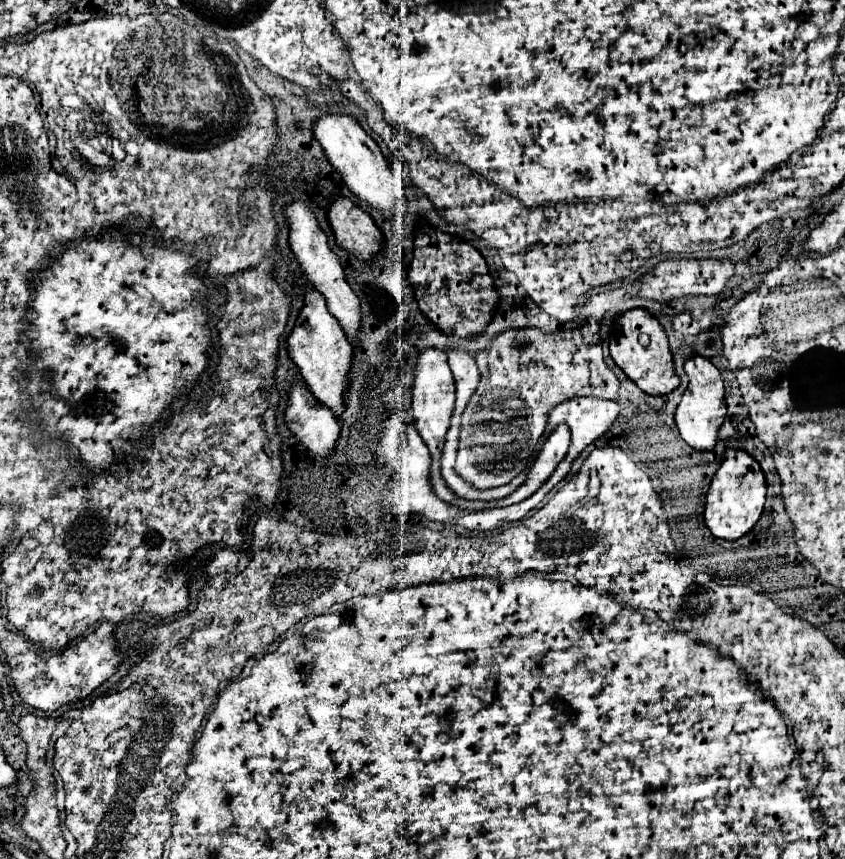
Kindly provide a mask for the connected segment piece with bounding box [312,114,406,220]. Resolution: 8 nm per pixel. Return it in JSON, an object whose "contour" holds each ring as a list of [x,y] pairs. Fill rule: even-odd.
{"contour":[[[324,114],[312,124],[314,138],[322,146],[324,154],[328,156],[328,162],[340,172],[344,184],[364,202],[368,202],[372,208],[378,208],[384,216],[394,216],[398,220],[404,218],[406,210],[396,208],[394,198],[394,178],[388,170],[388,162],[382,156],[378,144],[362,130],[360,122],[354,116],[346,114]]]}

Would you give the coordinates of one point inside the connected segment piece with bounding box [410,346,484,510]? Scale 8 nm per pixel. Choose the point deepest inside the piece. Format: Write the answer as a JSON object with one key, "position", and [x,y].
{"position":[433,390]}

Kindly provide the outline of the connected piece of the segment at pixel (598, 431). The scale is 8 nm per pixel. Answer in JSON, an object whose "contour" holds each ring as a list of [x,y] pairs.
{"contour":[[[576,396],[576,398],[564,400],[564,402],[560,402],[560,404],[556,404],[556,406],[552,408],[552,412],[550,412],[548,418],[554,418],[554,422],[566,422],[566,424],[570,426],[570,432],[572,432],[572,442],[570,442],[570,450],[568,450],[566,458],[558,464],[558,468],[554,470],[554,474],[544,482],[544,486],[542,486],[540,490],[536,490],[536,492],[528,498],[528,500],[534,500],[534,508],[536,508],[536,506],[542,502],[542,498],[566,476],[566,472],[570,470],[572,460],[574,460],[586,446],[590,446],[596,438],[600,438],[600,436],[604,436],[604,434],[608,432],[610,424],[612,424],[614,418],[618,416],[618,412],[620,412],[620,406],[618,406],[614,400],[600,400],[600,398],[586,398],[586,396]]]}

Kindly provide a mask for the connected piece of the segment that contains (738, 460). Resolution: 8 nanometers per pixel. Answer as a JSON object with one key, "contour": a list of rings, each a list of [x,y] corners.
{"contour":[[[726,448],[724,458],[720,460],[706,494],[706,510],[704,510],[706,526],[716,538],[736,540],[746,532],[750,532],[750,528],[754,528],[754,524],[762,514],[764,498],[766,498],[766,480],[760,470],[760,464],[744,450]]]}

